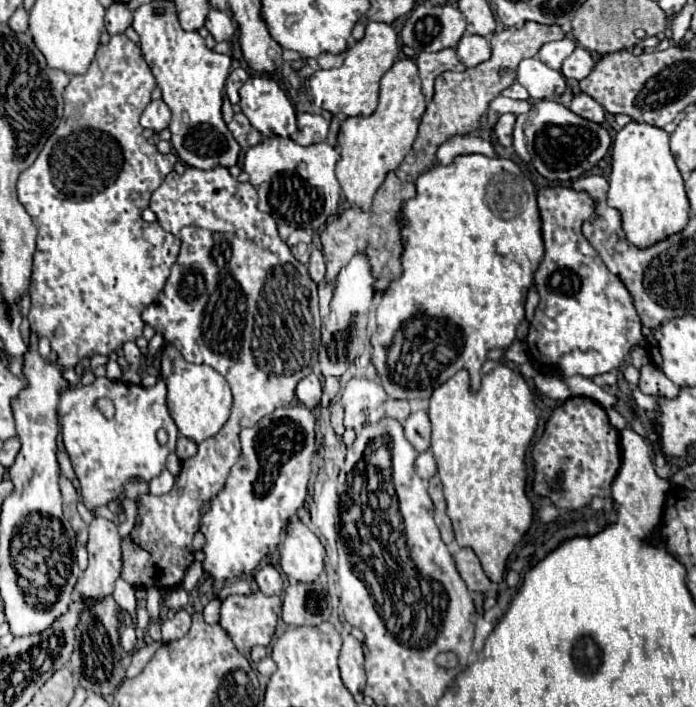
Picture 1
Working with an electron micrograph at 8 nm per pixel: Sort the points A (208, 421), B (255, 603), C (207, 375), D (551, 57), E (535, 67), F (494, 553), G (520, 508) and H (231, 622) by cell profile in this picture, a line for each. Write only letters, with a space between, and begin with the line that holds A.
A C
B H
D
E
F G

